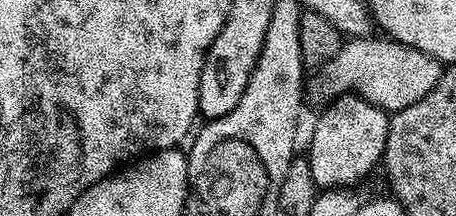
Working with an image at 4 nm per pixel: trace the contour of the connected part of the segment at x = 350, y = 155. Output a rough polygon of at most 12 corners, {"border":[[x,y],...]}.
{"border":[[335,97],[312,128],[314,182],[344,190],[383,161],[389,113]]}

